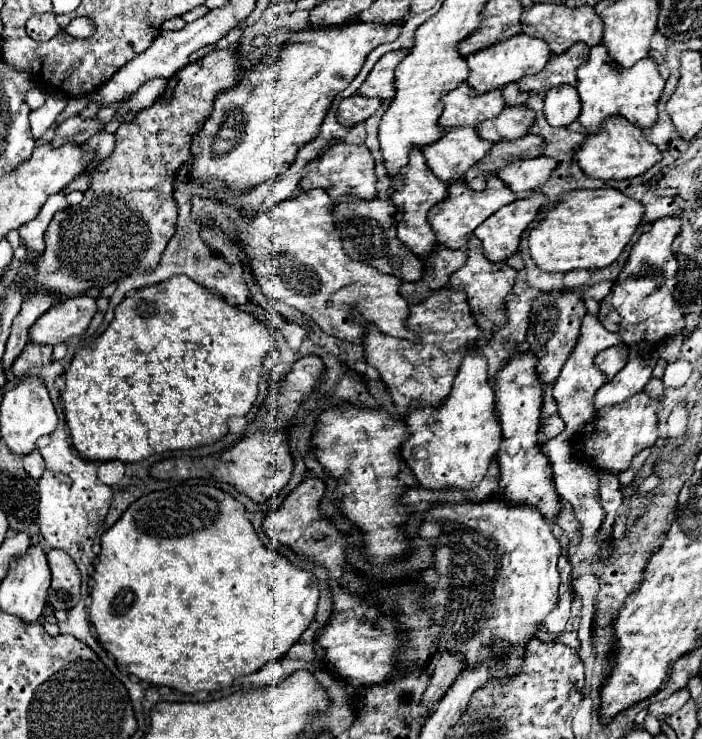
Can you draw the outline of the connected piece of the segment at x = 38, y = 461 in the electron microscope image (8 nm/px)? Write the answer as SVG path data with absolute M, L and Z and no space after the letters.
M32 450L32 454L22 456L22 460L24 460L24 468L28 470L28 474L34 480L38 480L42 476L42 470L44 470L44 458L42 458L42 454L38 450Z

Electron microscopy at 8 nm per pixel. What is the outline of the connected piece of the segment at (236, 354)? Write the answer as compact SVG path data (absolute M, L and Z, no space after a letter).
M172 276L170 280L164 280L160 284L140 288L138 292L124 298L116 306L114 320L90 346L76 350L76 354L66 370L66 388L62 392L62 402L64 402L64 416L66 416L66 426L70 432L70 442L80 452L82 458L92 460L92 462L106 462L106 460L138 462L138 460L144 460L152 454L160 454L166 450L188 450L188 448L214 444L228 432L228 426L226 426L228 418L246 416L250 412L250 408L256 400L256 394L258 394L262 362L272 348L274 348L274 340L262 322L258 322L254 316L240 312L238 308L226 304L220 296L212 294L204 286L198 286L188 276Z

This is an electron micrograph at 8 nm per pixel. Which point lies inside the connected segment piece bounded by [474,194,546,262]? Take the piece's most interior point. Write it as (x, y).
(500, 235)

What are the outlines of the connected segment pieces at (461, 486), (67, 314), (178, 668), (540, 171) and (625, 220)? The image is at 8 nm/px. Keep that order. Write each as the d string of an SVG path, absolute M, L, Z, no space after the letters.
M470 350L460 364L460 372L446 402L440 408L428 406L410 410L406 418L410 438L402 446L402 458L422 488L472 490L482 482L492 458L498 454L502 430L486 370L486 358L478 350Z
M82 294L54 304L30 328L30 340L36 344L60 344L68 338L82 336L96 314L96 300Z
M194 484L194 486L176 486L160 492L146 494L138 498L122 518L102 534L102 552L98 556L98 564L94 568L94 588L90 592L90 622L96 628L98 642L102 648L128 670L128 674L138 676L142 682L152 686L168 686L172 690L180 690L184 694L194 694L200 690L222 690L228 688L238 676L252 674L260 666L278 660L284 656L292 644L298 642L300 634L308 628L310 620L314 618L316 604L318 604L318 584L312 572L300 570L290 564L286 558L272 554L256 536L252 522L246 518L246 508L242 502L234 500L228 492L222 492L208 484Z
M540 156L534 160L514 160L498 172L498 178L504 180L514 192L528 192L548 182L556 166L558 162L546 156Z
M616 188L568 190L556 206L530 230L528 244L536 266L544 272L570 272L576 268L606 268L630 242L644 214L638 200L628 198Z

